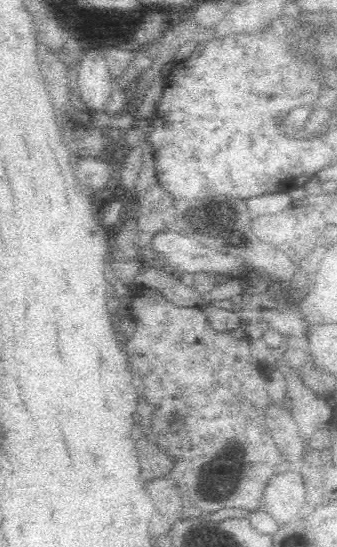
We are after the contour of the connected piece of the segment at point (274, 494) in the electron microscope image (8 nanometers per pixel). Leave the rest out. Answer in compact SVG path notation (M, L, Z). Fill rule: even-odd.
M283 472L273 476L269 486L265 488L265 502L269 514L277 522L285 522L285 516L293 516L305 504L305 488L301 474Z

